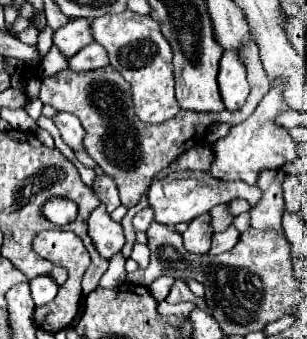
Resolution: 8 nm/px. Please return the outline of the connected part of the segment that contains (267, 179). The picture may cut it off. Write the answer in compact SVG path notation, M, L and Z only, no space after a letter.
M260 172L256 186L262 190L262 198L254 208L250 208L250 220L254 228L274 228L282 230L282 212L284 212L284 198L282 198L282 180L284 172Z

